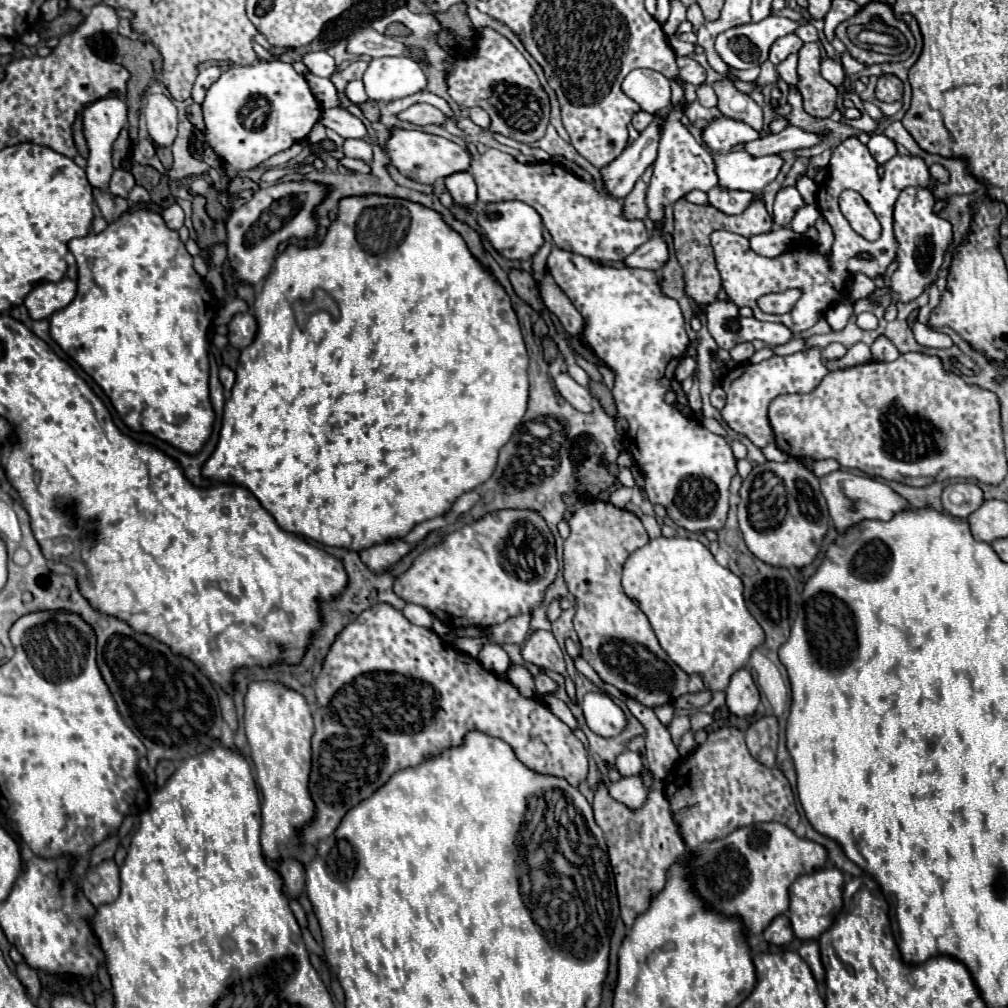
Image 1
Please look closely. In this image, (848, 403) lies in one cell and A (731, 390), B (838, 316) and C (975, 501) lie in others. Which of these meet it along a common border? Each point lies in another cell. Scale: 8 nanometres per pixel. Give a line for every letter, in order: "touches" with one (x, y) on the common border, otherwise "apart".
A: touches (785, 394)
B: apart
C: touches (963, 479)

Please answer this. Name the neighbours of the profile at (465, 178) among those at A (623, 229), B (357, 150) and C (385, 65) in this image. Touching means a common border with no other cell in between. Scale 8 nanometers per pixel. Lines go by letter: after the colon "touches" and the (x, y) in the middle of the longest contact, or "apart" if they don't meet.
A: touches (474, 184)
B: apart
C: apart

